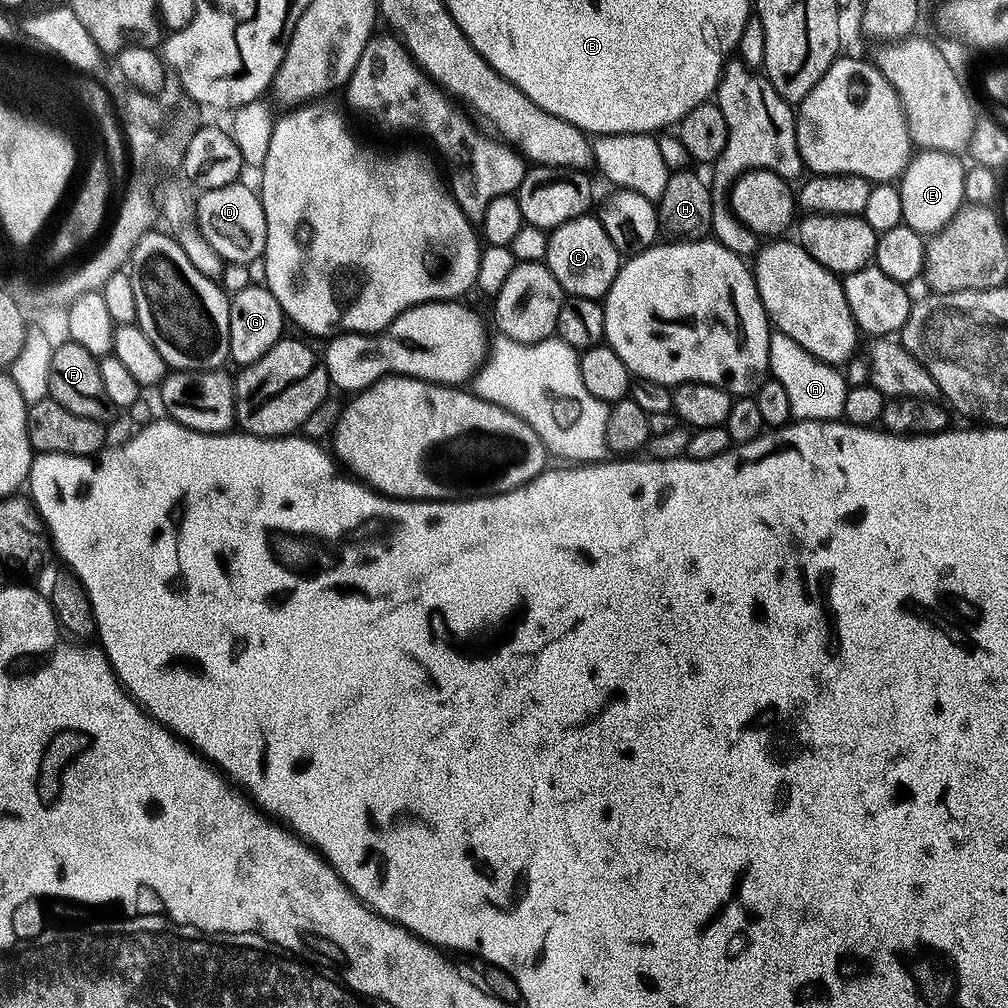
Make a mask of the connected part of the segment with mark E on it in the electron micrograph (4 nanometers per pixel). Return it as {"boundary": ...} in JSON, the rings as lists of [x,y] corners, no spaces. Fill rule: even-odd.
{"boundary":[[[920,150],[913,155],[907,166],[904,168],[903,176],[899,177],[898,187],[902,198],[903,223],[908,224],[915,232],[931,234],[942,230],[950,218],[959,212],[964,199],[964,170],[965,165],[960,164],[961,157],[950,152],[939,152],[938,150]]]}

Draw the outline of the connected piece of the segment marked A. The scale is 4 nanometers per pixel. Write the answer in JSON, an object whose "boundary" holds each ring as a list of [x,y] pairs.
{"boundary":[[[773,331],[768,338],[768,370],[771,379],[782,382],[790,397],[790,410],[796,420],[840,420],[846,406],[849,386],[837,365],[814,358],[794,338]]]}

